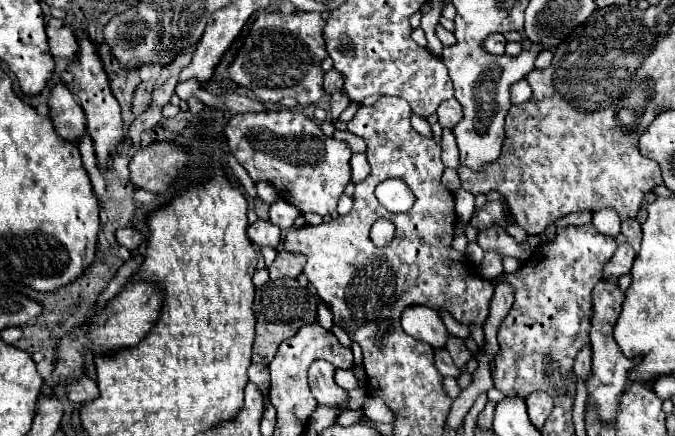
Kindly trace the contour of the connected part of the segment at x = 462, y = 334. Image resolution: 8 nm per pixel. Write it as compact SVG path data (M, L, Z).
M441 311L440 316L449 333L463 340L470 336L469 327L456 321L447 311Z

